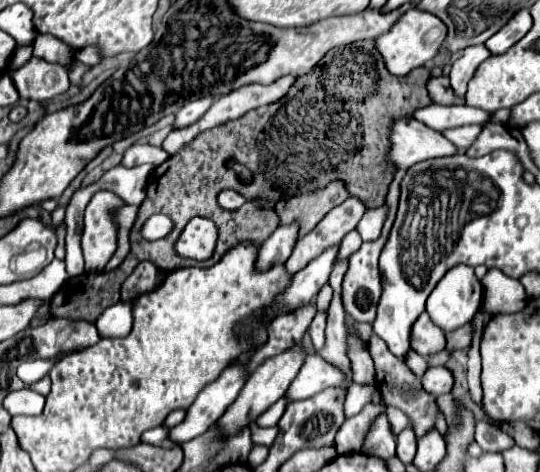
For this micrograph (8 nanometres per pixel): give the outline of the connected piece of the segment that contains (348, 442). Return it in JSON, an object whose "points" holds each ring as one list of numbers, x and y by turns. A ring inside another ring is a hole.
{"points":[[367,404,367,406,363,406,363,410,357,416,345,420,345,424,341,426,341,430,335,436,337,454,359,452,361,444,365,440,365,432,369,430,369,424,373,422,373,416,379,416,381,412,385,412,385,406]]}

